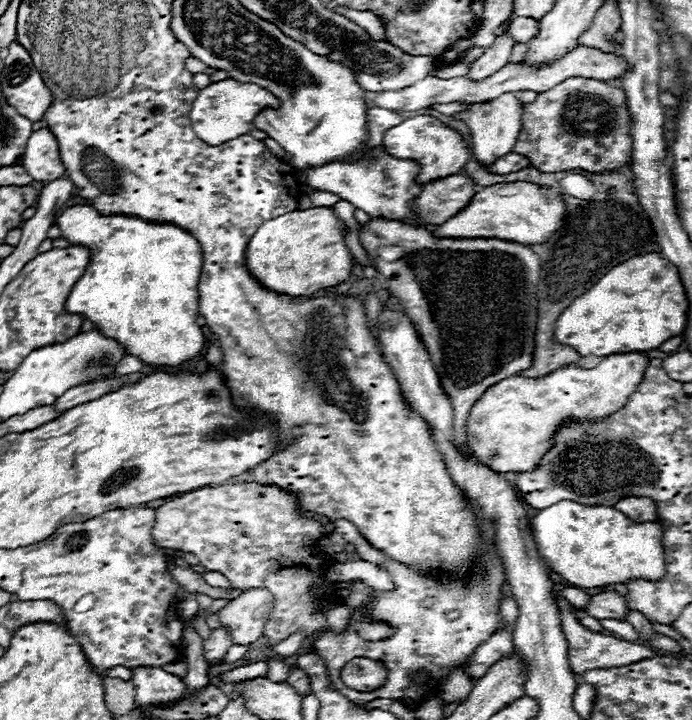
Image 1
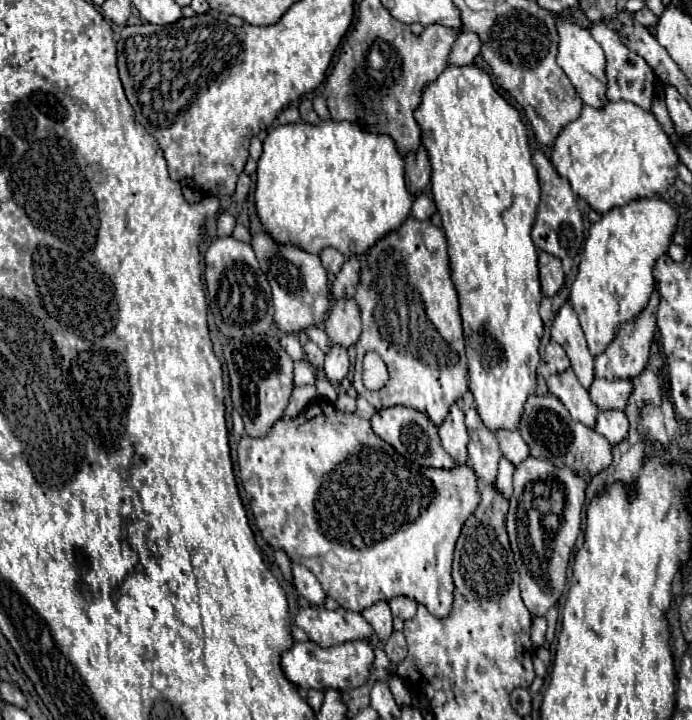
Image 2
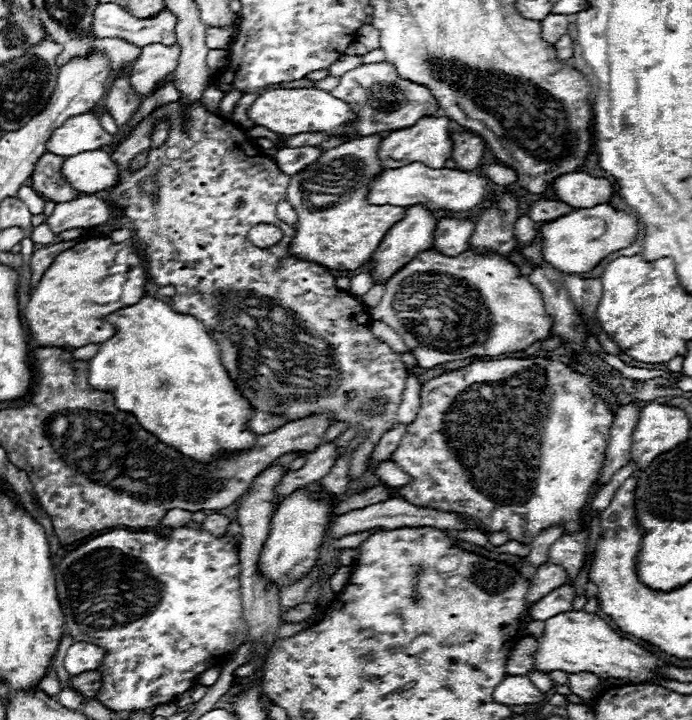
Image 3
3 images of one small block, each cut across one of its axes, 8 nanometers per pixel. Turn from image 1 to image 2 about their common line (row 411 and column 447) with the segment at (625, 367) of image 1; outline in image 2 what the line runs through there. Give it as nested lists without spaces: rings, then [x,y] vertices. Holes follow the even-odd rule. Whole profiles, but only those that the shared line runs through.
[[[316,398],[294,420],[284,420],[284,418],[278,420],[272,426],[272,430],[266,434],[266,438],[242,436],[242,440],[238,442],[238,470],[240,470],[244,490],[248,494],[250,510],[254,514],[256,526],[258,526],[260,534],[264,536],[264,540],[272,548],[284,548],[292,562],[304,564],[318,578],[326,596],[334,598],[342,608],[352,610],[352,612],[362,612],[364,608],[372,606],[376,600],[390,600],[394,596],[408,596],[408,598],[416,600],[418,604],[424,604],[428,608],[428,612],[434,614],[436,618],[446,618],[450,614],[452,602],[454,602],[454,582],[452,582],[452,574],[450,574],[452,572],[454,546],[456,546],[456,540],[460,536],[460,530],[462,530],[466,518],[476,510],[476,504],[480,502],[480,496],[478,496],[478,490],[476,490],[478,480],[476,480],[472,468],[468,468],[466,464],[456,466],[452,470],[420,468],[418,464],[412,464],[412,462],[404,460],[390,444],[380,440],[372,432],[368,420],[358,418],[356,414],[344,416],[342,412],[336,412],[336,406],[330,404],[328,400]]]

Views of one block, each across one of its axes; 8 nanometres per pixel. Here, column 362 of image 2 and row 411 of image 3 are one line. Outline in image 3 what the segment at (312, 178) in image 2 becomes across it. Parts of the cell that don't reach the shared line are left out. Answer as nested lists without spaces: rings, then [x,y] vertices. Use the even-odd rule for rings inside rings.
[[[144,294],[140,302],[106,316],[106,322],[114,326],[116,334],[102,342],[96,356],[88,362],[88,384],[92,388],[110,392],[116,408],[132,412],[140,426],[152,432],[160,442],[198,462],[208,462],[220,450],[238,452],[252,448],[256,434],[246,428],[246,422],[254,416],[254,410],[236,390],[220,362],[220,346],[210,338],[200,320],[194,316],[176,314],[168,304]]]

